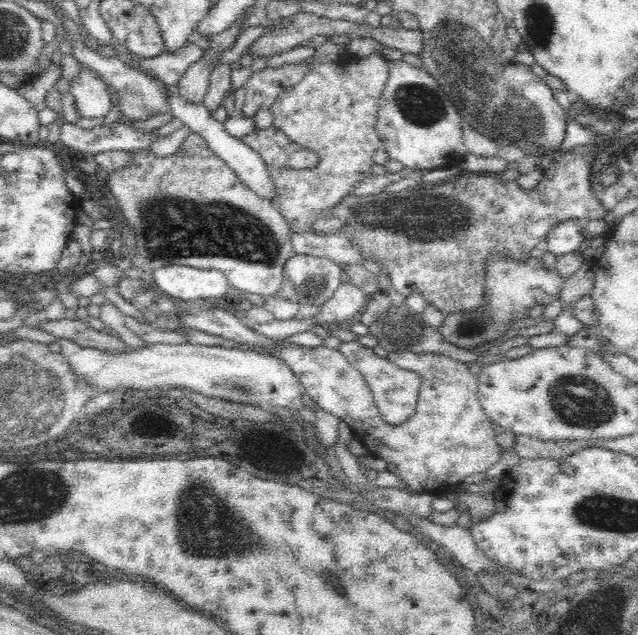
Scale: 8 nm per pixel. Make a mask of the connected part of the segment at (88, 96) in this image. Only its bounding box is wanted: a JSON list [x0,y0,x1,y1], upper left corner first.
[70,65,113,118]

